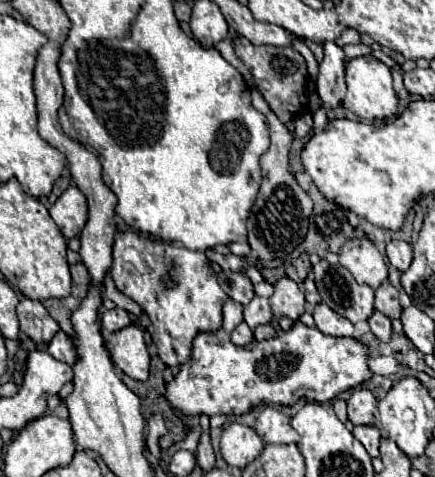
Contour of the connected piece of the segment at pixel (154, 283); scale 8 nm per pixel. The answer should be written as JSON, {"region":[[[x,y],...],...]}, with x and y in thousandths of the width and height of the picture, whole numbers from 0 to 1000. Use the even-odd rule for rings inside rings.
{"region":[[[283,486],[264,499],[260,558],[251,570],[264,600],[310,629],[343,662],[366,713],[352,721],[366,734],[366,751],[384,767],[416,767],[439,751],[439,717],[457,696],[499,696],[508,688],[508,646],[522,629],[522,616],[508,608],[467,528],[444,528],[425,516],[398,516],[393,507],[375,503],[347,503],[315,486]],[[292,516],[306,516],[329,532],[347,574],[324,574],[306,553],[278,545],[278,528]]]}

